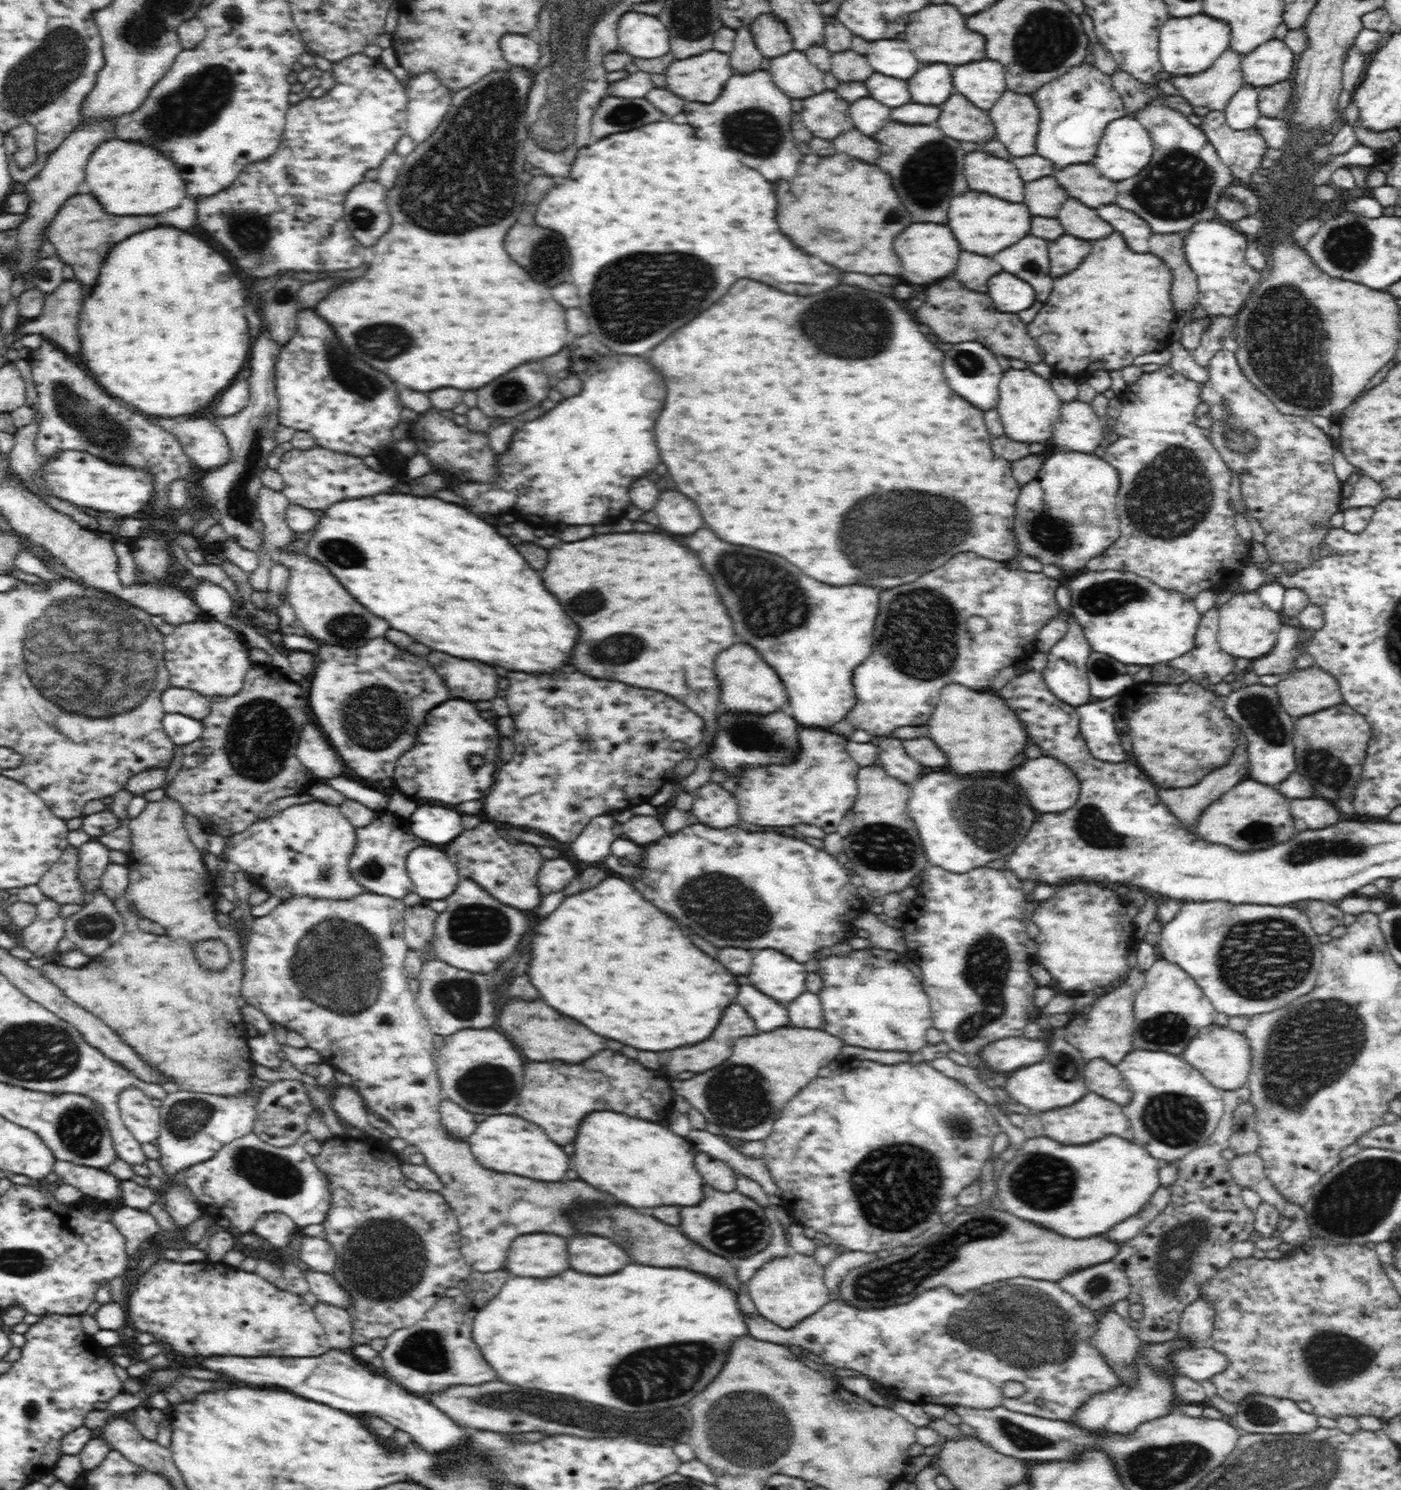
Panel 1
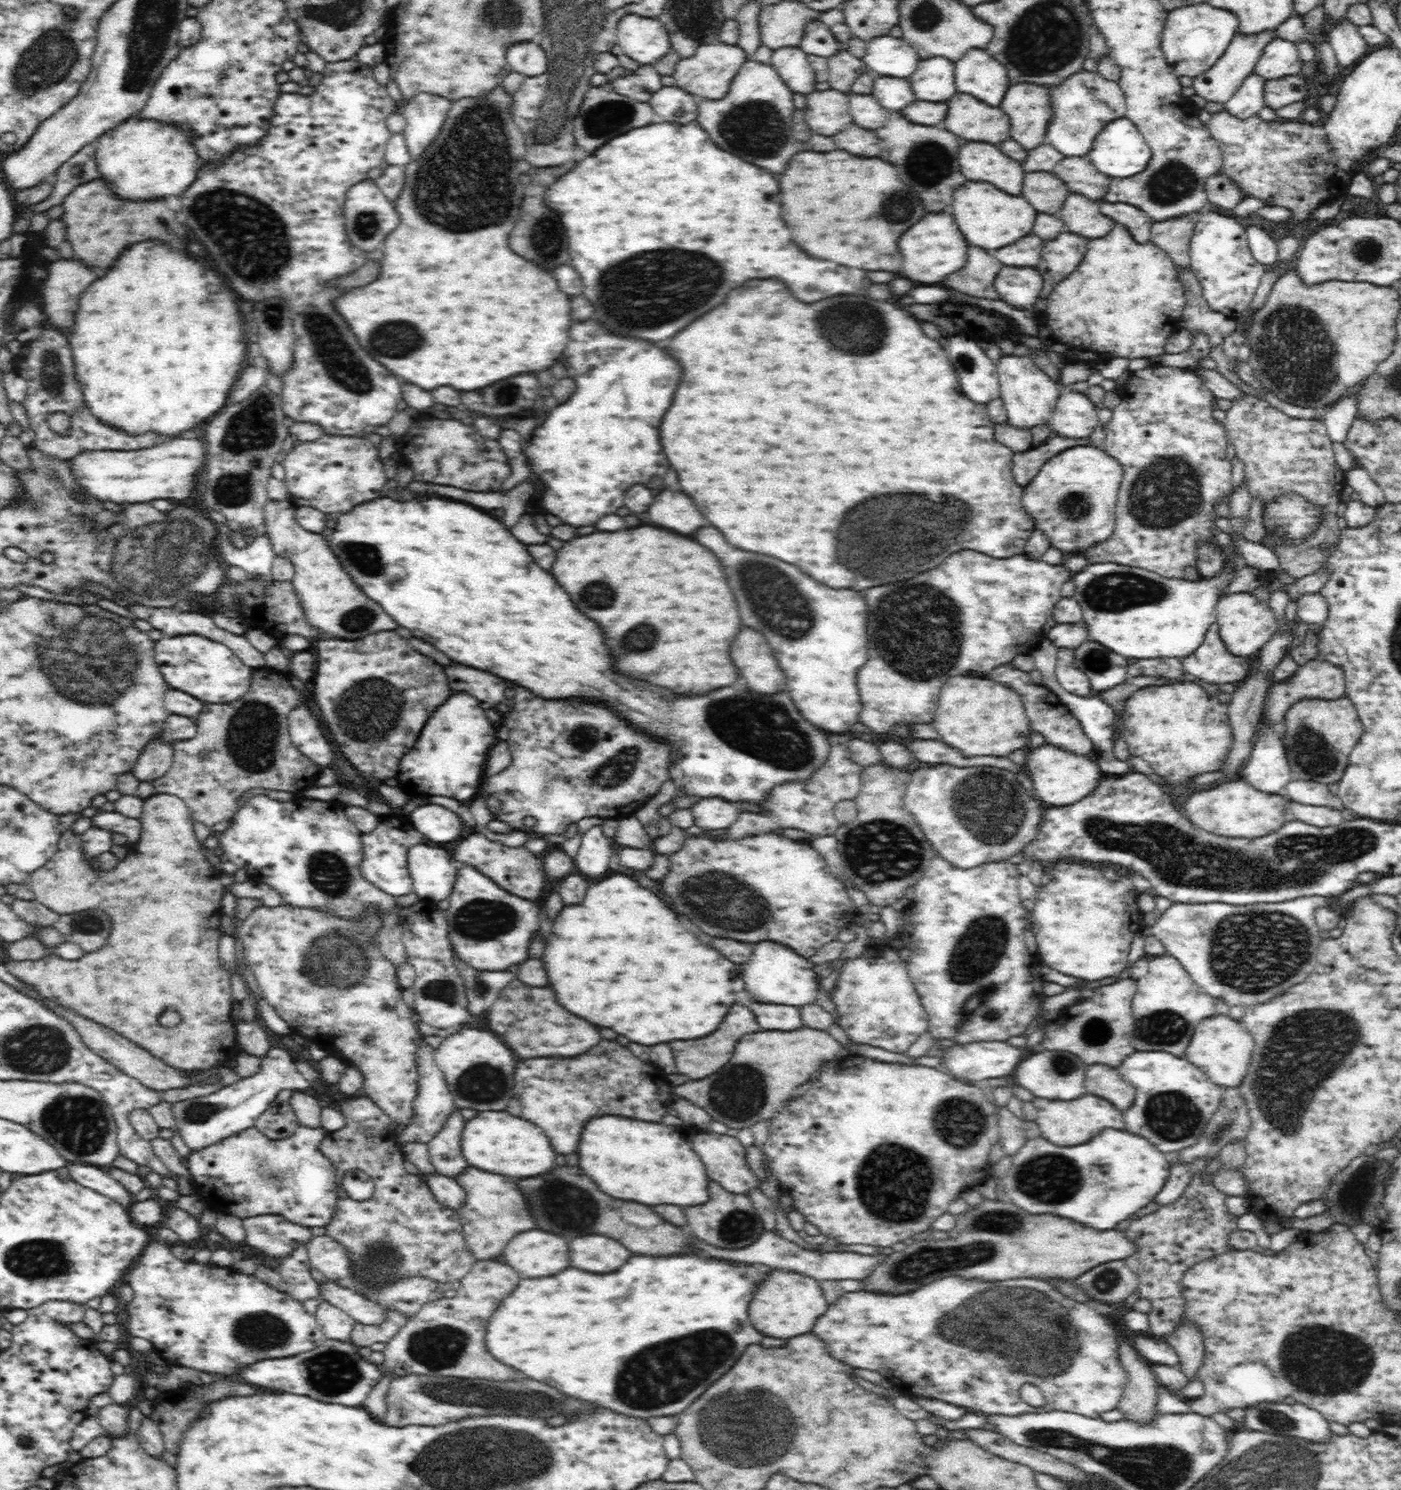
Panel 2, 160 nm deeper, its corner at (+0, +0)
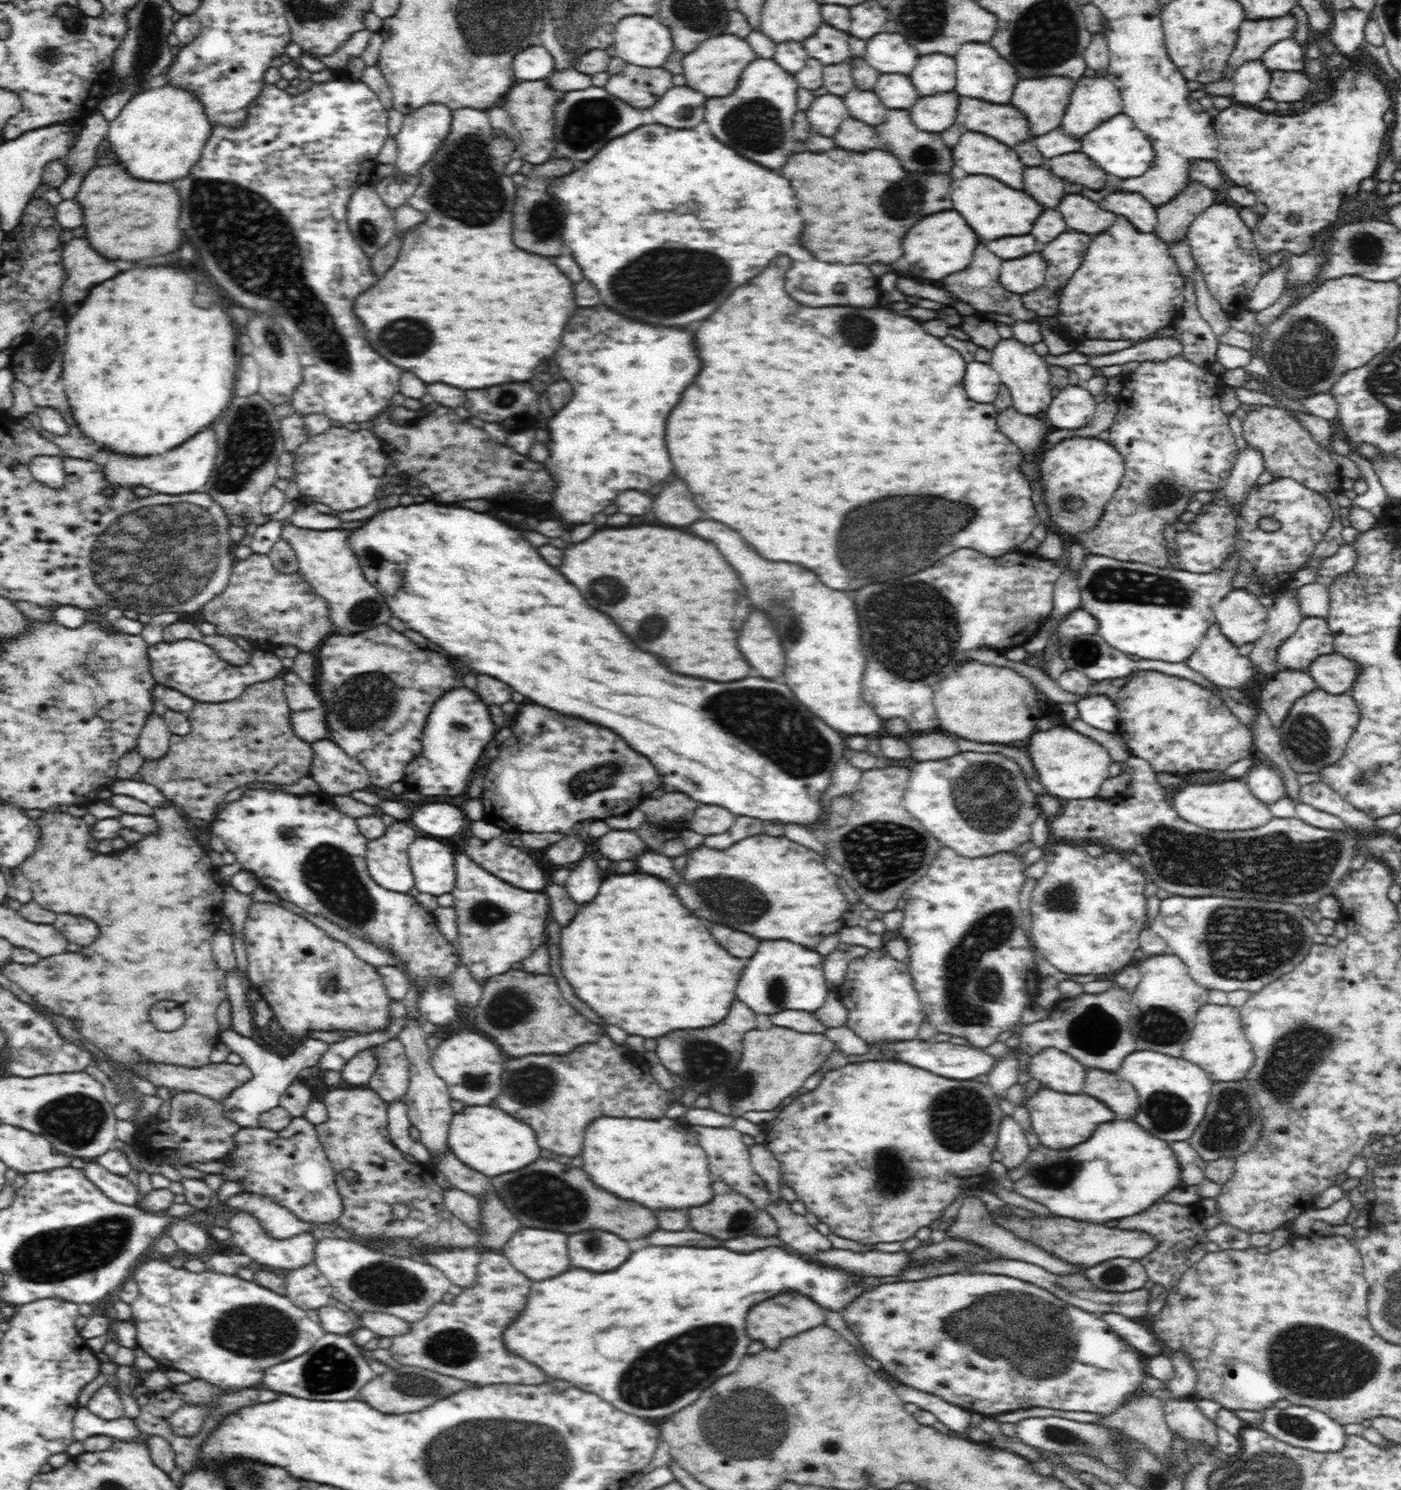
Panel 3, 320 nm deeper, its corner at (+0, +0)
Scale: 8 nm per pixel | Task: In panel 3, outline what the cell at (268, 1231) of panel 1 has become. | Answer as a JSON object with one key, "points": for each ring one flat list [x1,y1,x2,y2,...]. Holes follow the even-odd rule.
{"points":[[250,1213,236,1214,230,1218,228,1226,229,1230,231,1230,234,1245,236,1244,240,1248,240,1252,248,1255,252,1260,256,1260,258,1264,276,1268,276,1270,284,1273,288,1270,294,1270,294,1268,308,1266,308,1264,312,1264,315,1261,314,1250,317,1242,310,1232,300,1232,300,1234,290,1236,290,1239,272,1239,271,1236,264,1232,262,1225]]}

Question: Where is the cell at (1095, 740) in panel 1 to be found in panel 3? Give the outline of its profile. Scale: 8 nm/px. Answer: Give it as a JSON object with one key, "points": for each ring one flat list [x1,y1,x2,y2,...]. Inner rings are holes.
{"points":[[1100,694,1082,698,1075,706,1079,711,1079,718,1085,724,1106,732,1119,732,1120,710,1108,696]]}

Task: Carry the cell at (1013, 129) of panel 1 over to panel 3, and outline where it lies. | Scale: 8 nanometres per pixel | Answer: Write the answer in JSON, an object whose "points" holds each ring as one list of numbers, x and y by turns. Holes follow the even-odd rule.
{"points":[[1047,76,1022,80,1012,96,1012,106,1028,116,1032,136,1042,136,1062,124,1076,79]]}

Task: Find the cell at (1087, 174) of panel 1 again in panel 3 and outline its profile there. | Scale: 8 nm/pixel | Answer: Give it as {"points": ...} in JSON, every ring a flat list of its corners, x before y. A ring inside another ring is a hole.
{"points":[[1072,152,1066,156,1054,156,1046,162,1046,168,1056,176,1066,178,1072,184,1082,184,1090,190,1102,190,1106,186,1106,172,1098,168,1086,154]]}

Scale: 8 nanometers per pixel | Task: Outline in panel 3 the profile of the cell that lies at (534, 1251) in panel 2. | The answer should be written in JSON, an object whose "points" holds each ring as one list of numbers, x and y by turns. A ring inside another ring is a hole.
{"points":[[540,1228,518,1229,510,1238,509,1243,504,1244,500,1253,522,1274,531,1280,546,1280,550,1276,558,1276,558,1272,566,1272,570,1268,568,1252,566,1252,566,1240,568,1236,562,1232,550,1232,550,1230,540,1230]]}

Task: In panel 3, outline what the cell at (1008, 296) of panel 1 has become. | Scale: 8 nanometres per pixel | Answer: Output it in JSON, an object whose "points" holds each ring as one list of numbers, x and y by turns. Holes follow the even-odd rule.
{"points":[[1032,252,1016,260,1004,260,999,282,1009,292,1020,296,1028,295,1044,285,1046,270,1046,264,1042,264,1042,254]]}

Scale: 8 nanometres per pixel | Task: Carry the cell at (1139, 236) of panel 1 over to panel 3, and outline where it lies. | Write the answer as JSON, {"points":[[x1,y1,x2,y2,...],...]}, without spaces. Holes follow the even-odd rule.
{"points":[[1112,192,1100,202,1100,206,1104,210,1126,216,1140,232,1150,234,1157,228,1156,212,1150,208,1150,204,1146,204,1146,200,1142,200,1142,196,1118,196,1118,192]]}

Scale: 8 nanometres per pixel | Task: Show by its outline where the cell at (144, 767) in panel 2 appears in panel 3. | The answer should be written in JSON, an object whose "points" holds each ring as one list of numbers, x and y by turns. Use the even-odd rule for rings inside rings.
{"points":[[153,713,136,747,145,760,158,760,168,750,173,733,161,716]]}

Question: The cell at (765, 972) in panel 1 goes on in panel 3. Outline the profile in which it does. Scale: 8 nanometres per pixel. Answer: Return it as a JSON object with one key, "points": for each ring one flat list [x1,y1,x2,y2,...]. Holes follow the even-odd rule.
{"points":[[768,940,758,946,736,988,738,1000,758,1014,778,1014,782,1010,815,1012,824,1006,829,988,822,970,823,956,794,942]]}

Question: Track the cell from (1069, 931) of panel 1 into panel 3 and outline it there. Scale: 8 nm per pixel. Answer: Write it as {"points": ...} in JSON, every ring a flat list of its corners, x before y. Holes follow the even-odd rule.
{"points":[[1074,844,1045,845,1042,858,1046,862,1045,872,1036,879,1029,908,1031,940,1040,954,1066,974,1106,978,1106,974,1112,974,1126,966,1135,958,1134,952,1139,948,1138,934,1149,926,1146,915,1147,898,1144,895,1144,886,1147,884,1145,873,1132,866,1127,857,1114,852,1090,856,1084,848,1075,847]]}

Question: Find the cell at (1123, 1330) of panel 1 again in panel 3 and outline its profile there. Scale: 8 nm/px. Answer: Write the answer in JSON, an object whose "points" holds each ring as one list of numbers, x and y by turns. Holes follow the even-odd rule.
{"points":[[1156,1394,1129,1395,1112,1414,1104,1415,1096,1424,1110,1429,1121,1429,1121,1432,1126,1437,1132,1437,1134,1441,1144,1441,1154,1454,1157,1454,1163,1462,1166,1462,1167,1450,1171,1445,1172,1432,1165,1421,1164,1409,1170,1403]]}

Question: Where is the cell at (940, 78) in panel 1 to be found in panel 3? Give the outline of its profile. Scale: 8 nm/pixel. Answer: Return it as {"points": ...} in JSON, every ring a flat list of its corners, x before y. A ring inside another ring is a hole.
{"points":[[942,54,920,56,910,78,920,96,932,96,938,92,950,92,956,86,954,58]]}

